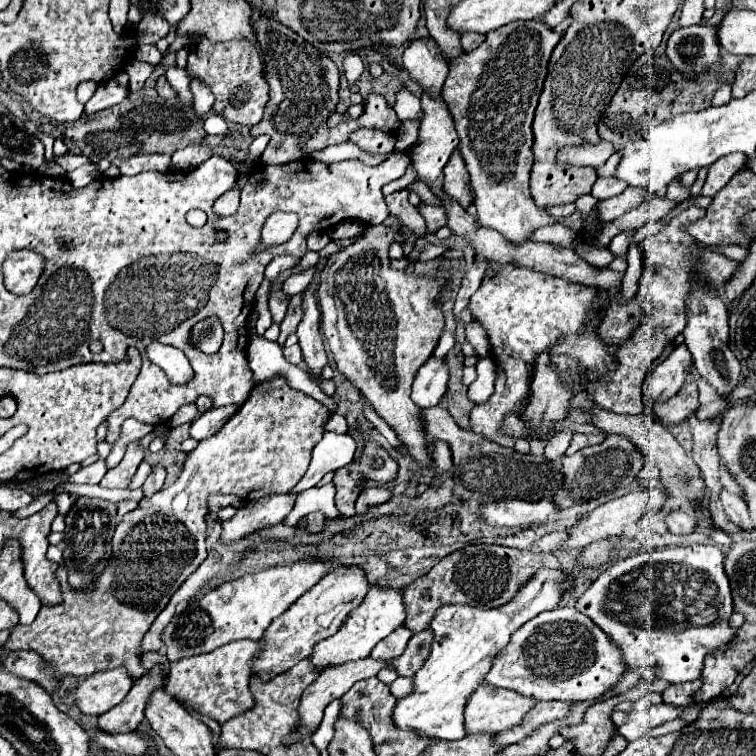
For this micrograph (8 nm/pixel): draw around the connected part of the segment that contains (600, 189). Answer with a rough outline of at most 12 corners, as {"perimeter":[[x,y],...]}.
{"perimeter":[[597,178],[595,200],[619,196],[627,184],[617,178]]}

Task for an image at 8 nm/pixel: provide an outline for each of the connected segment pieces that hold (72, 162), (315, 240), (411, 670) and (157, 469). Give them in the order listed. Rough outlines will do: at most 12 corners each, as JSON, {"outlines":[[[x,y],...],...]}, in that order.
{"outlines":[[[73,154],[55,156],[57,164],[65,172],[73,172],[75,168],[89,162],[87,156]],[[317,230],[309,236],[307,248],[313,252],[325,248],[331,238]],[[431,630],[413,634],[393,662],[397,674],[411,678],[429,656]],[[161,465],[152,467],[142,486],[144,497],[162,489],[166,470]]]}

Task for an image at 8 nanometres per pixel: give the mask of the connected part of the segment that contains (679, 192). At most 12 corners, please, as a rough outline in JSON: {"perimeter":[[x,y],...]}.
{"perimeter":[[679,180],[667,186],[667,196],[671,200],[687,198],[687,190]]}

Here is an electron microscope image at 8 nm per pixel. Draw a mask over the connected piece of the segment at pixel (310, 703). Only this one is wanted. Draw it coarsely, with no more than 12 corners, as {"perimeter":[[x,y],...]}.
{"perimeter":[[369,658],[321,672],[301,696],[297,734],[311,736],[331,700],[355,682],[375,676],[383,664]]}

